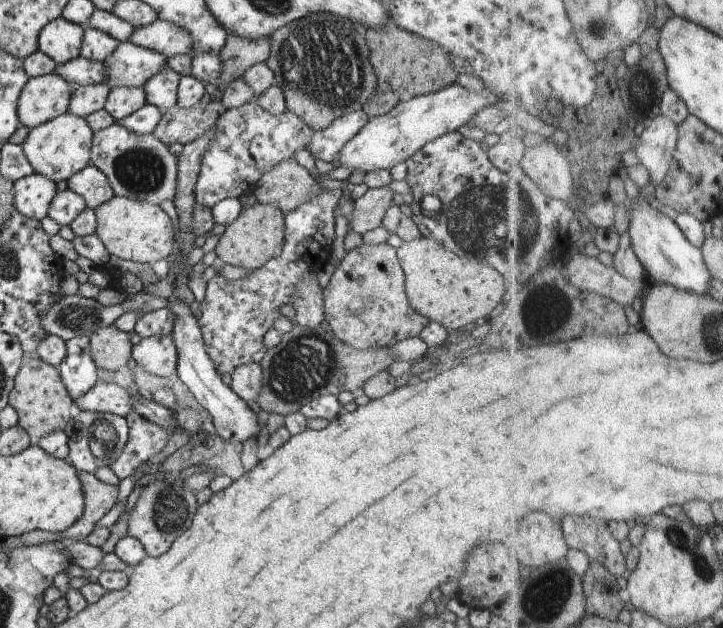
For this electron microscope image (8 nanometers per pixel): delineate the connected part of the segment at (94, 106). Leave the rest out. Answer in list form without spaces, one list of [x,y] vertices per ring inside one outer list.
[[[106,83],[79,85],[71,92],[67,112],[86,118],[93,112],[104,109],[109,92],[110,88]]]

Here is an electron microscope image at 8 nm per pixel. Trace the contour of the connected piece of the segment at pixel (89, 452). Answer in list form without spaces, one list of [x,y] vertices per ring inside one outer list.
[[[74,411],[65,426],[68,437],[69,462],[78,470],[95,473],[102,466],[111,464],[120,456],[127,441],[129,426],[125,417],[92,411]]]

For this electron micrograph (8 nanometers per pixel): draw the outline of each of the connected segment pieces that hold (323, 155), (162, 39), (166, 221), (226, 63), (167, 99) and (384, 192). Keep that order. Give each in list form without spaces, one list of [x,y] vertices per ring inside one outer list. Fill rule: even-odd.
[[[364,109],[351,112],[346,116],[335,118],[325,129],[313,131],[309,142],[310,151],[314,156],[326,162],[337,159],[341,148],[369,121]]]
[[[156,19],[148,26],[136,27],[129,40],[135,45],[159,52],[167,59],[176,54],[190,56],[193,52],[191,34],[162,19]]]
[[[114,195],[94,210],[97,218],[96,234],[107,251],[118,258],[156,265],[160,260],[169,260],[174,254],[174,226],[172,219],[160,205],[147,200]]]
[[[228,33],[222,50],[218,52],[221,70],[226,73],[221,78],[220,93],[226,90],[233,78],[242,77],[253,64],[266,62],[269,52],[269,38],[250,40]]]
[[[167,64],[155,72],[154,76],[151,76],[142,86],[147,103],[161,110],[168,110],[176,105],[179,78],[180,74]]]
[[[390,185],[377,189],[368,189],[359,199],[355,200],[353,215],[350,222],[353,228],[364,234],[381,226],[386,211],[393,205],[394,192]]]

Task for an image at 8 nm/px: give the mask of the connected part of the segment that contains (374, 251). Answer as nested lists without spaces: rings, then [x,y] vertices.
[[[388,243],[362,244],[347,252],[334,271],[331,281],[323,289],[323,307],[325,319],[336,332],[338,340],[353,345],[357,349],[376,348],[387,352],[397,342],[418,337],[430,321],[410,306],[405,291],[405,274],[400,266],[397,250]]]

